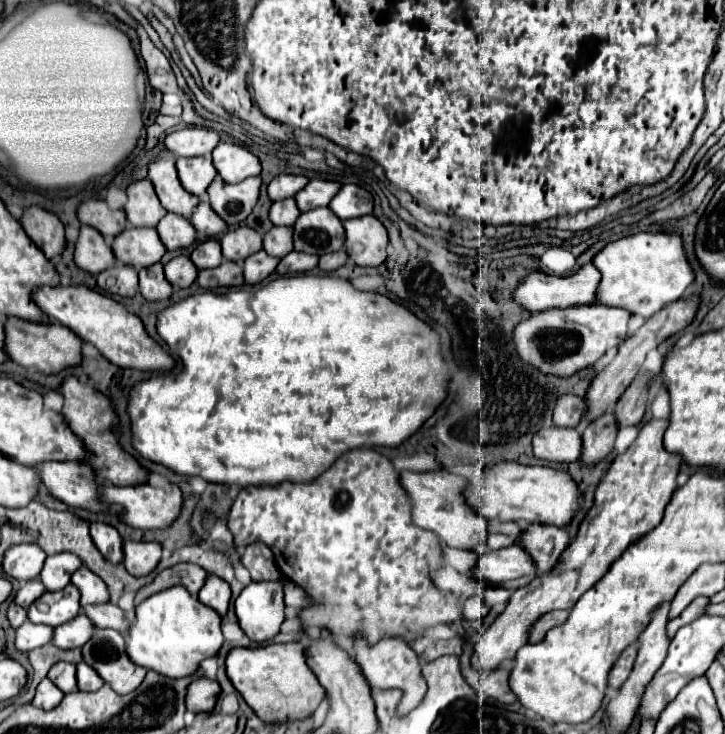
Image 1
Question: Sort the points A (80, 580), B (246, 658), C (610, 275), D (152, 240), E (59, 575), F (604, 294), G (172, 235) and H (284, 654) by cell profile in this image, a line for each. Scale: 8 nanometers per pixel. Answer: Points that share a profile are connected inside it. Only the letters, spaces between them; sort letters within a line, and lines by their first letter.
A
B H
C F
D
E
G

